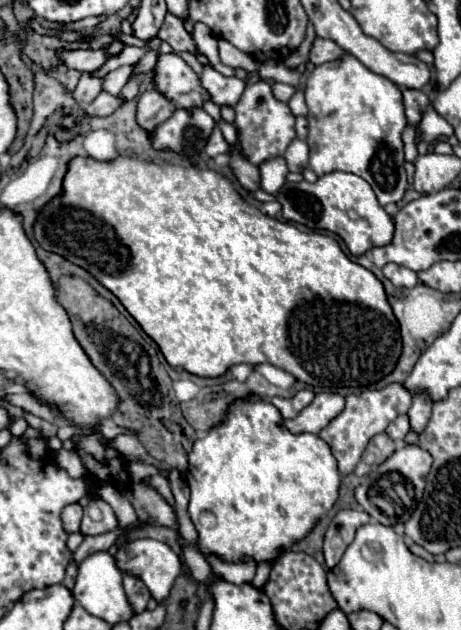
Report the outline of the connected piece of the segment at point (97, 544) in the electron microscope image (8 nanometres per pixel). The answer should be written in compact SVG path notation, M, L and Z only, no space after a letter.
M116 528L114 532L106 532L106 534L100 534L100 536L86 536L84 542L78 546L78 550L74 552L72 560L74 560L76 564L80 564L80 562L82 562L84 558L88 558L90 554L108 550L122 532L124 532L124 528Z

